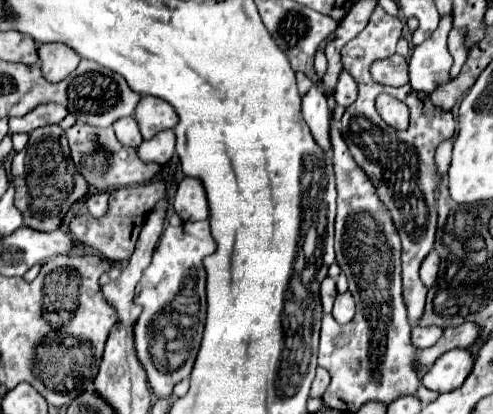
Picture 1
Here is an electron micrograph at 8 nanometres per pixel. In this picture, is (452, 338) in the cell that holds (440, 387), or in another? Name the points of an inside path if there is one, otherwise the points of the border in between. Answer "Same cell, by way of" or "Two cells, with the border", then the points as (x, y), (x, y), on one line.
Two cells, with the border (425, 370), (431, 368), (441, 355), (453, 349), (468, 349)

